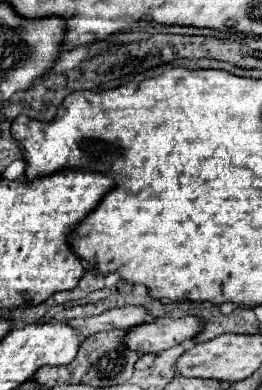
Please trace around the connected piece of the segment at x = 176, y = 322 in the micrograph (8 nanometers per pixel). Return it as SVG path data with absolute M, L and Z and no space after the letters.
M159 317L149 323L131 327L123 337L127 349L143 355L143 353L159 353L175 343L191 341L203 327L203 321L197 317Z

